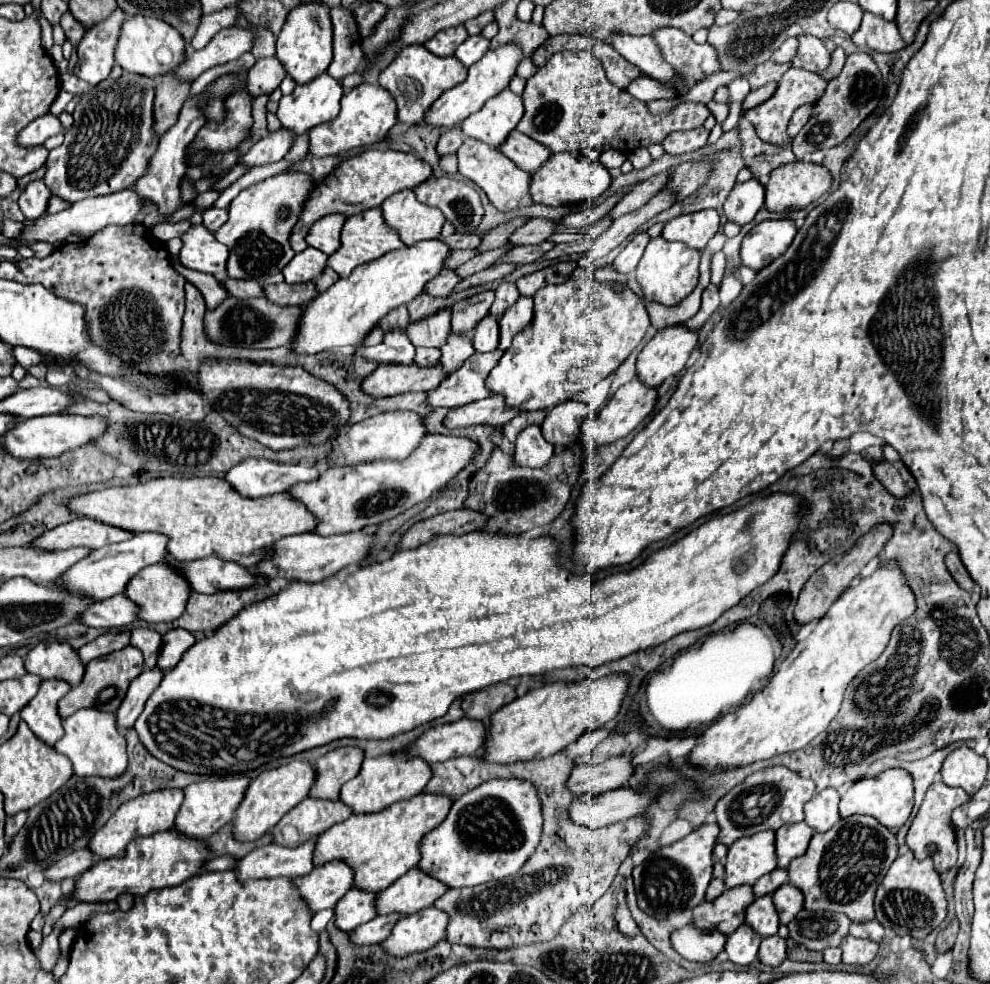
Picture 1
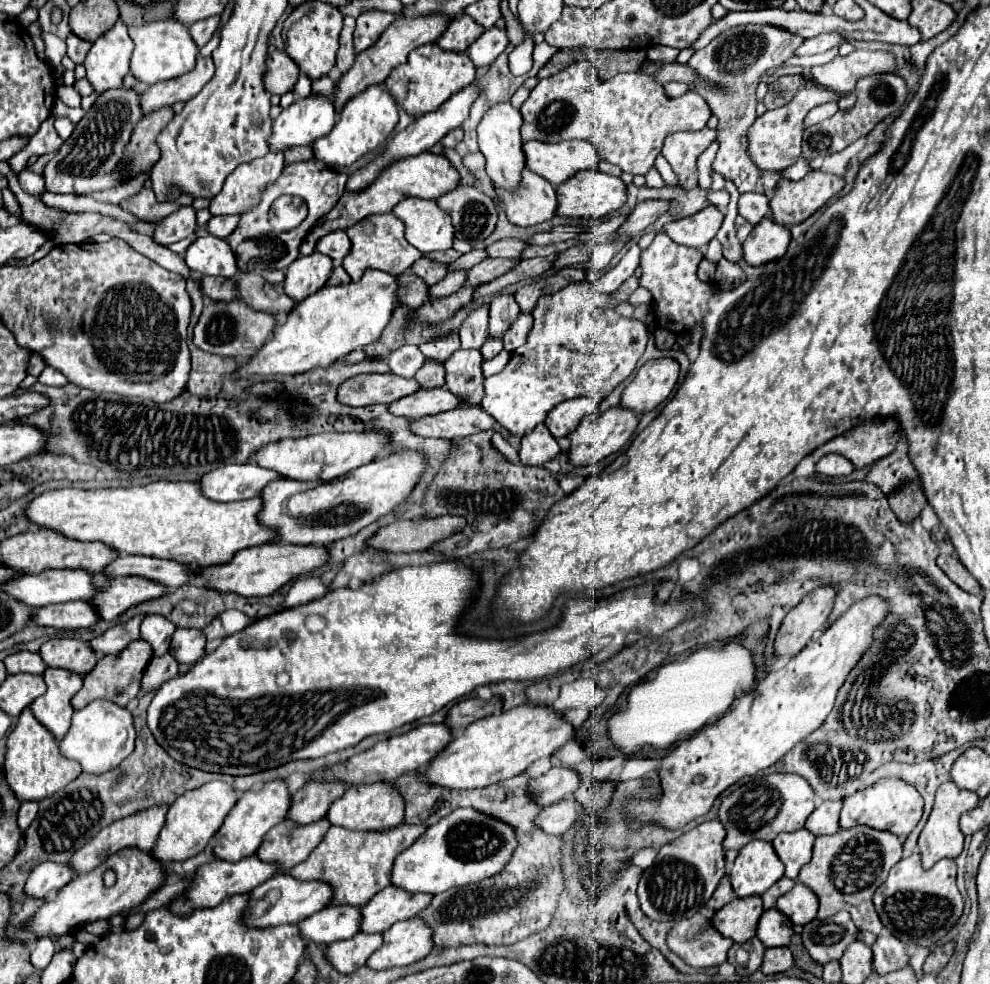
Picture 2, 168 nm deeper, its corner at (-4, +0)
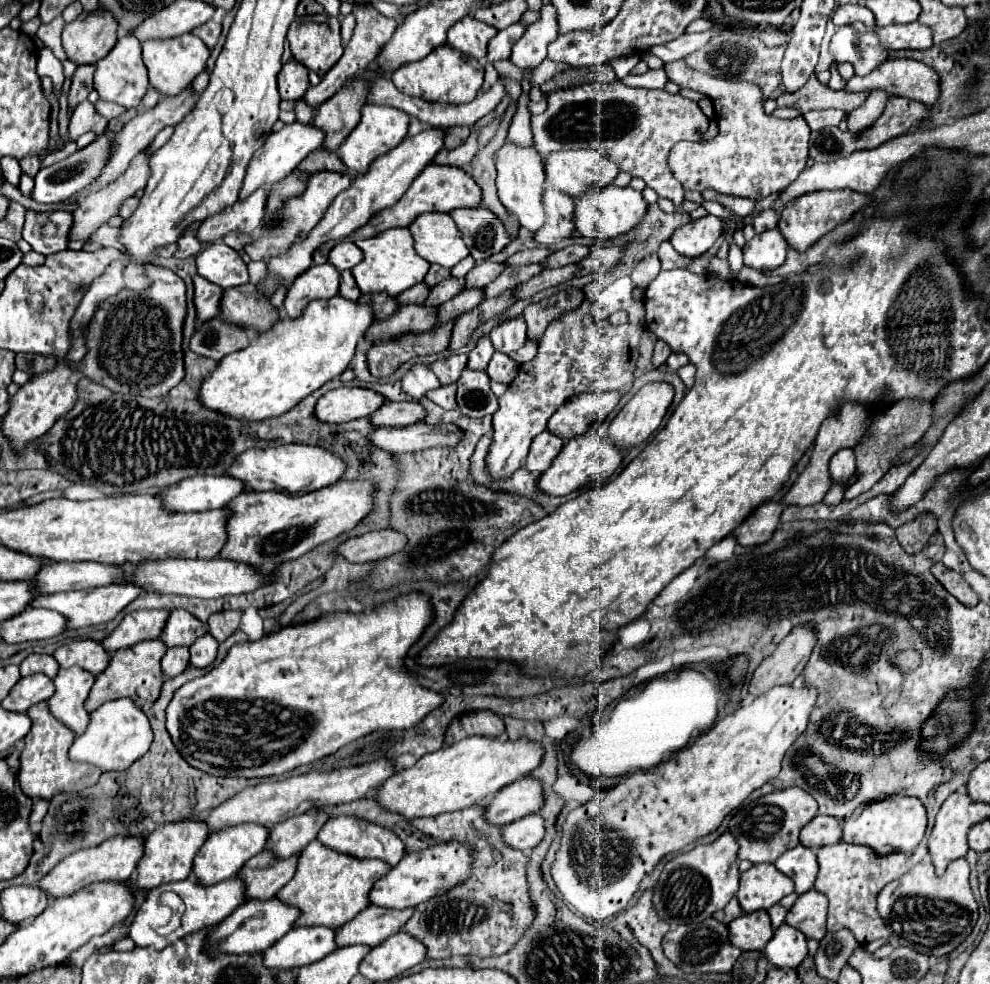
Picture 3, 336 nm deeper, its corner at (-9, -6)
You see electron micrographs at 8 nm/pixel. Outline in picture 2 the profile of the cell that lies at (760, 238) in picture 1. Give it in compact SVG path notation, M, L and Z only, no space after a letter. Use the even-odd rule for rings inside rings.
M764 218L744 240L744 260L750 266L762 266L784 256L790 244L790 230Z

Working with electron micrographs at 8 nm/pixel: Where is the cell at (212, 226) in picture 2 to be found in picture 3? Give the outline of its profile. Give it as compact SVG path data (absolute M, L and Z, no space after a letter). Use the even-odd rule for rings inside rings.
M229 232L229 236L225 236L223 242L225 242L227 246L231 246L233 250L243 250L243 246L251 242L251 234L243 234L243 232Z

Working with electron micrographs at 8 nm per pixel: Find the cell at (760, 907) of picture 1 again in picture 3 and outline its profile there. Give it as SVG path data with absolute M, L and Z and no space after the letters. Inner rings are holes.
M781 924L765 946L765 956L777 968L797 968L807 956L807 938L801 930Z

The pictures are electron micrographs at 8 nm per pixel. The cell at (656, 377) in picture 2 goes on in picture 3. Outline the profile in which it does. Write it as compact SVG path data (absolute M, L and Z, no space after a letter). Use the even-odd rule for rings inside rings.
M651 382L651 384L645 384L625 406L623 410L615 416L615 420L611 422L609 426L609 442L629 450L631 446L639 446L641 442L645 442L661 424L671 400L673 400L673 386L669 382Z

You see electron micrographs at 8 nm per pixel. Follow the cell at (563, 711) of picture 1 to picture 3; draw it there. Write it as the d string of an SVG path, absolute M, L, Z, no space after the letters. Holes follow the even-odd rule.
M469 736L453 746L425 754L413 768L395 772L389 780L385 780L375 798L391 812L403 814L405 818L455 812L491 800L501 788L505 788L505 784L511 784L537 768L543 756L545 750L541 744L533 744L533 740L509 740L507 736L493 740L491 736Z

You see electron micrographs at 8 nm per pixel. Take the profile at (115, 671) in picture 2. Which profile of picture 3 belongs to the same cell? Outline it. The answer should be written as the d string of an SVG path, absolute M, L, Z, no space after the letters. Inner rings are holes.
M145 640L135 644L133 648L119 650L113 654L109 666L95 678L95 684L85 700L85 710L93 712L99 708L103 702L117 700L117 698L131 698L133 702L143 708L147 702L155 702L159 698L159 690L163 684L163 674L161 674L161 658L167 652L165 644L161 640Z

